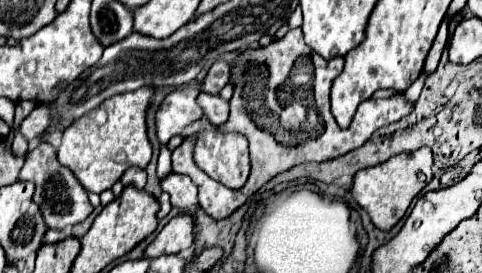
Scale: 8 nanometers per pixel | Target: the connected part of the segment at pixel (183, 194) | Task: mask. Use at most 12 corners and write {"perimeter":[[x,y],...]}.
{"perimeter":[[187,175],[161,181],[181,213],[197,207],[197,187]]}

